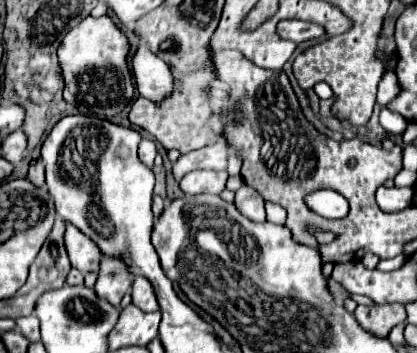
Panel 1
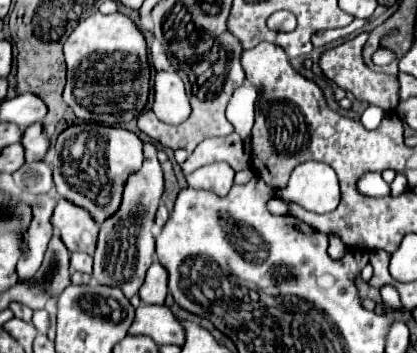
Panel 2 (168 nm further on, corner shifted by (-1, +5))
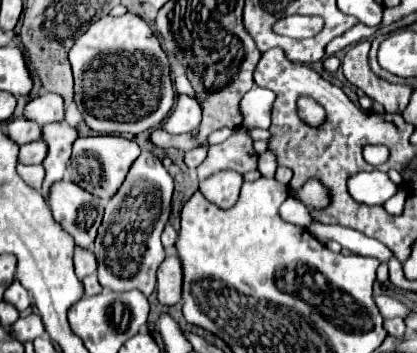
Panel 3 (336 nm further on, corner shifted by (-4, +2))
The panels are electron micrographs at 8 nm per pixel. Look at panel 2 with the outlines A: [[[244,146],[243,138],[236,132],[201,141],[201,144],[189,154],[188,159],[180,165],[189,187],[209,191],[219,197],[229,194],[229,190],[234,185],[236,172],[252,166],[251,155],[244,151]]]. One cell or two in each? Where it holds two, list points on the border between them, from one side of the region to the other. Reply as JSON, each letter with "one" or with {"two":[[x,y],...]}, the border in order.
{"A":{"two":[[236,171],[227,163],[216,161],[204,164],[185,175]]}}

